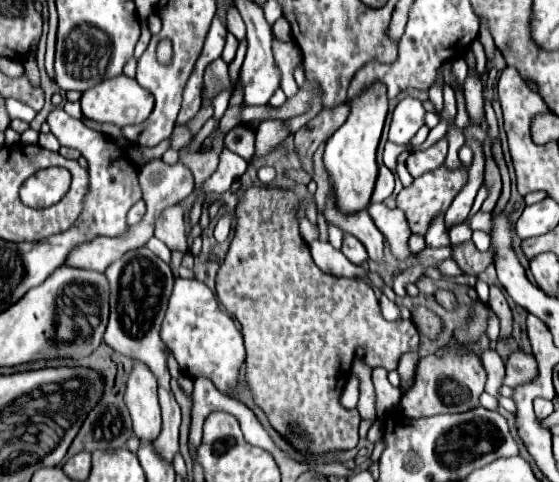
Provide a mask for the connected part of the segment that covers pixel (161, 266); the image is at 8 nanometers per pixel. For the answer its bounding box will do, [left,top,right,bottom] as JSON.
[104,248,180,464]

